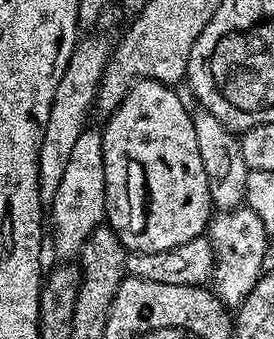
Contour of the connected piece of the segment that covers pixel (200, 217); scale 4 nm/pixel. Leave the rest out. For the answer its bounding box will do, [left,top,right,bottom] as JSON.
[104,78,214,252]

